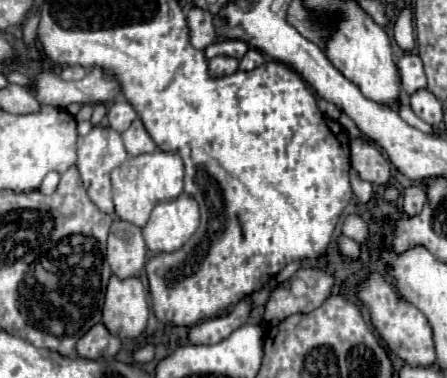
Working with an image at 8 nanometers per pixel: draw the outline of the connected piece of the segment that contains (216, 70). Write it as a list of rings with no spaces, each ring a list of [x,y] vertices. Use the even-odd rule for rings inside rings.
[[[218,55],[214,59],[210,59],[210,75],[212,77],[220,77],[220,75],[230,75],[232,71],[238,69],[238,59],[236,57],[226,57],[226,55]]]

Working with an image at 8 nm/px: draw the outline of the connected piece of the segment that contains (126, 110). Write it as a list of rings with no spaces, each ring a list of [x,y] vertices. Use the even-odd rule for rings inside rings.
[[[118,99],[110,109],[108,109],[108,123],[114,131],[122,133],[130,127],[132,119],[136,119],[134,107],[126,99]]]

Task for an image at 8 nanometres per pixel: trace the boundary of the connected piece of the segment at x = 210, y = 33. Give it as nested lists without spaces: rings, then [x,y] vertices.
[[[192,7],[186,11],[188,27],[190,27],[190,39],[196,49],[206,49],[208,45],[214,43],[216,33],[214,33],[214,17],[200,7]]]

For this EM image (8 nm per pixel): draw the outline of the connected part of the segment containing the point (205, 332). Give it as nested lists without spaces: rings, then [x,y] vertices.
[[[244,299],[228,315],[196,323],[190,329],[190,333],[188,333],[188,341],[194,343],[194,345],[200,345],[200,343],[202,345],[204,343],[218,343],[218,341],[226,339],[232,331],[242,327],[246,323],[248,315],[250,315],[250,301]]]

